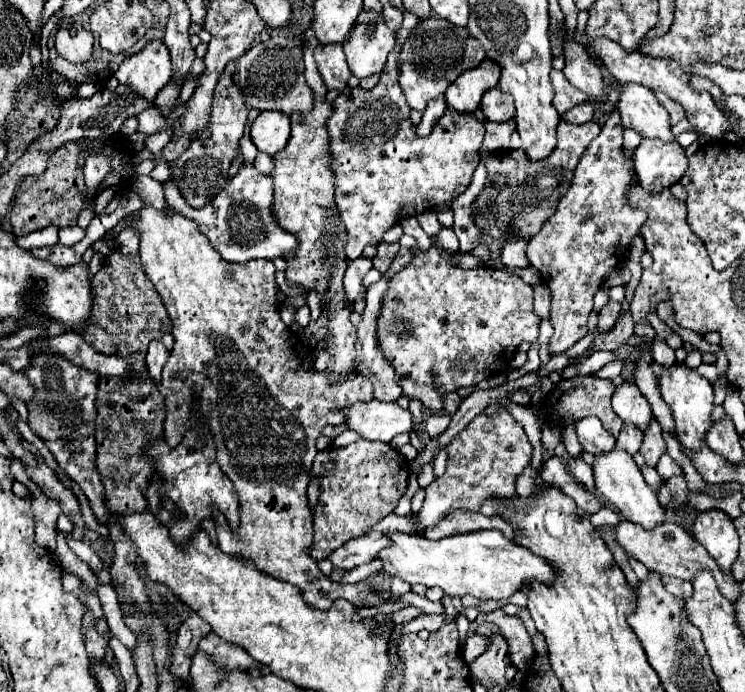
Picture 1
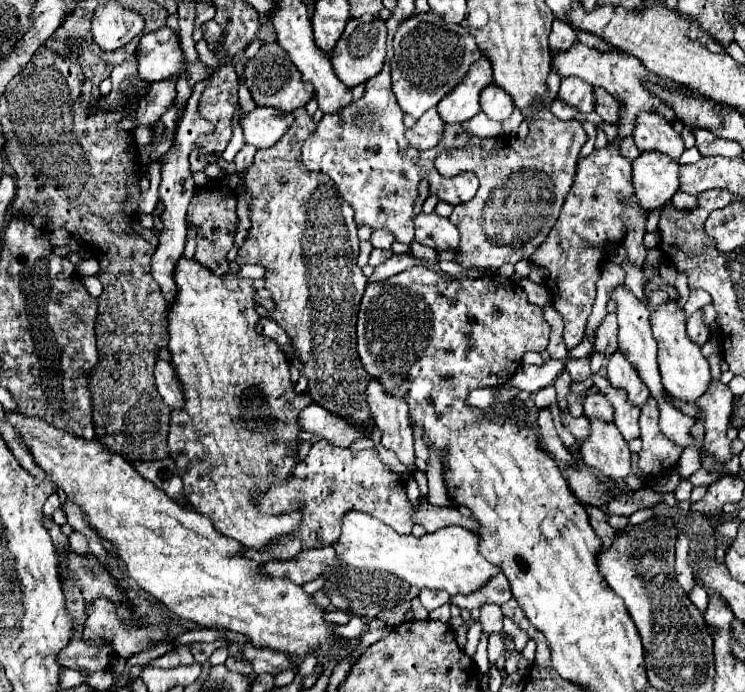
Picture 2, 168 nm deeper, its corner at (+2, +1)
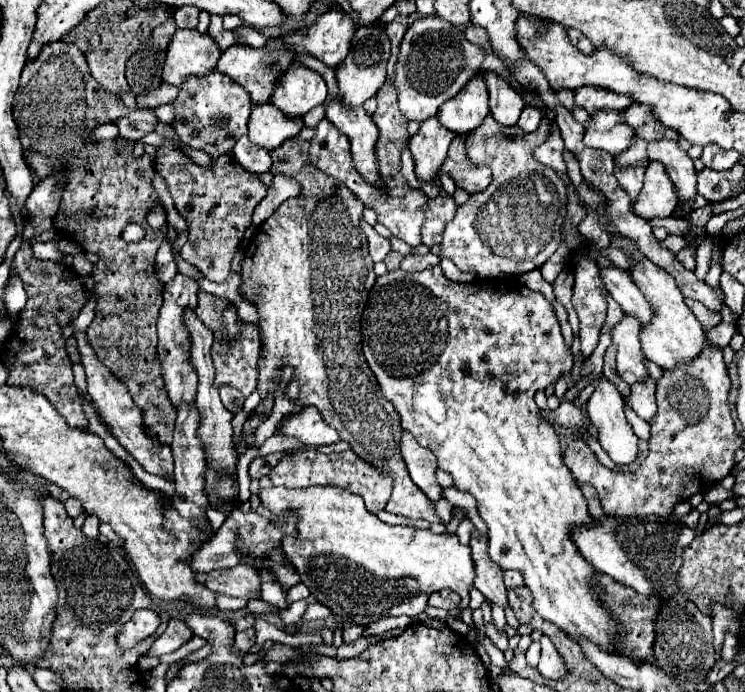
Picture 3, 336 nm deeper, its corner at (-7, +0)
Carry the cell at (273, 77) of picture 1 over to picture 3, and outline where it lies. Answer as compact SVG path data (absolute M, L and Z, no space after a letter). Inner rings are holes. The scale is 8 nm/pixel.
M292 64L292 68L280 80L276 92L272 94L272 104L280 108L286 116L304 116L308 110L320 106L324 100L324 78L302 64Z

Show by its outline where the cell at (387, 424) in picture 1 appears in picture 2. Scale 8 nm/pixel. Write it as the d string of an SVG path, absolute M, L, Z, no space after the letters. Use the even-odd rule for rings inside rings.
M317 403L307 405L299 413L299 423L303 431L311 431L315 437L329 439L337 447L351 447L357 439L369 437L375 429L373 415L369 415L367 419L363 419L361 425L357 425L353 419L343 419L341 415L335 415Z

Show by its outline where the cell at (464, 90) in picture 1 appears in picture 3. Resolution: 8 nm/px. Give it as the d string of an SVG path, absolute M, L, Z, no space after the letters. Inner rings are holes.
M478 74L462 88L460 94L456 94L456 100L448 100L448 104L440 108L436 118L450 132L468 134L482 124L488 112L488 90L484 78Z

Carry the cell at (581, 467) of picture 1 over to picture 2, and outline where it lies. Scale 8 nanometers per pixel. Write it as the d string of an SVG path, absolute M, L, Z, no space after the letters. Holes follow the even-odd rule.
M541 409L539 411L539 419L537 419L537 431L541 435L541 441L545 445L545 449L555 457L555 461L563 463L563 465L577 465L575 457L569 453L569 449L561 443L555 427L553 427L553 417L549 413L549 409Z

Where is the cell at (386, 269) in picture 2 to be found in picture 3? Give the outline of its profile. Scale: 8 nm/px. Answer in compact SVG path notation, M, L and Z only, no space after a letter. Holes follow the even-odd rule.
M426 254L426 256L406 256L400 264L400 268L404 272L420 272L420 270L426 270L430 266L436 266L440 264L440 258L436 254Z

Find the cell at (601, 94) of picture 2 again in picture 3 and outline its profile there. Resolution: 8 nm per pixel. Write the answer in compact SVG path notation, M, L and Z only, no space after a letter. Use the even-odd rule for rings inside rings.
M634 104L632 108L624 110L624 120L628 122L628 126L632 126L636 130L638 138L644 138L646 142L658 142L658 140L680 140L680 134L672 128L666 130L666 126L656 120L656 116L652 114L652 106L648 104Z

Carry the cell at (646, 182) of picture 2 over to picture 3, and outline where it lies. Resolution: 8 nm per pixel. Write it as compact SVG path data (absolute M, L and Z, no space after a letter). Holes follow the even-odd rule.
M650 162L644 186L634 200L634 214L644 220L652 220L672 216L674 210L676 210L676 194L672 182L668 180L664 166L660 162Z

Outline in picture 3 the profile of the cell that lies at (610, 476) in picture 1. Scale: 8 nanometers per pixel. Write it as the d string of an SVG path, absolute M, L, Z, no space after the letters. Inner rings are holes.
M600 378L600 382L596 384L588 404L586 404L586 412L590 422L598 428L598 442L602 444L602 448L608 452L608 456L616 462L616 464L630 464L636 458L636 444L638 438L632 432L626 416L624 416L624 398L620 396L620 392L616 390L616 386L612 386L606 378Z

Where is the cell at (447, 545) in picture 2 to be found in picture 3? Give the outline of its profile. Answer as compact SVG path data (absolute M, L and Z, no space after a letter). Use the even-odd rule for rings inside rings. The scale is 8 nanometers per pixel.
M310 486L310 488L262 488L258 492L262 506L266 506L274 516L284 518L292 512L296 520L296 534L286 534L282 538L284 556L296 568L302 584L310 588L310 594L324 606L328 606L336 616L348 618L356 624L372 624L388 616L416 616L424 612L432 592L450 588L460 594L460 610L468 606L468 590L474 580L474 564L470 558L470 548L458 542L458 536L432 534L430 530L420 530L412 526L390 526L370 514L364 500L338 486Z

